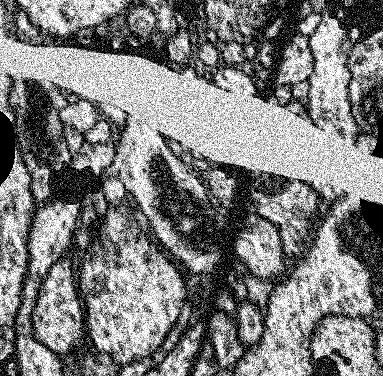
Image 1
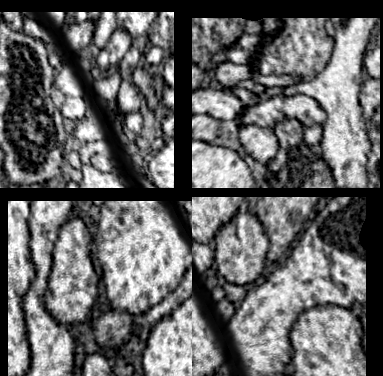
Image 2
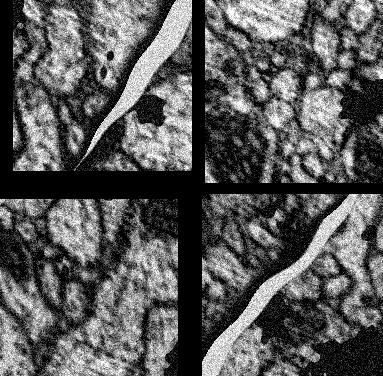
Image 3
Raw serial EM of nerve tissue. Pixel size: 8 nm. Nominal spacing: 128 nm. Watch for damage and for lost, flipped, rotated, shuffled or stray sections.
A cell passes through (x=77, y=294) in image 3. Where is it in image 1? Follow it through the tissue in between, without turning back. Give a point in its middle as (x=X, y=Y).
(x=250, y=320)

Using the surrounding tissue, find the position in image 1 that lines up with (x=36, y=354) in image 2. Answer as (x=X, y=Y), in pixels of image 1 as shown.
(x=25, y=364)

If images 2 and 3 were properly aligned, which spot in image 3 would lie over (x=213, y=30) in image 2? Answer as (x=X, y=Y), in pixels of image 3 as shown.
(x=254, y=200)

